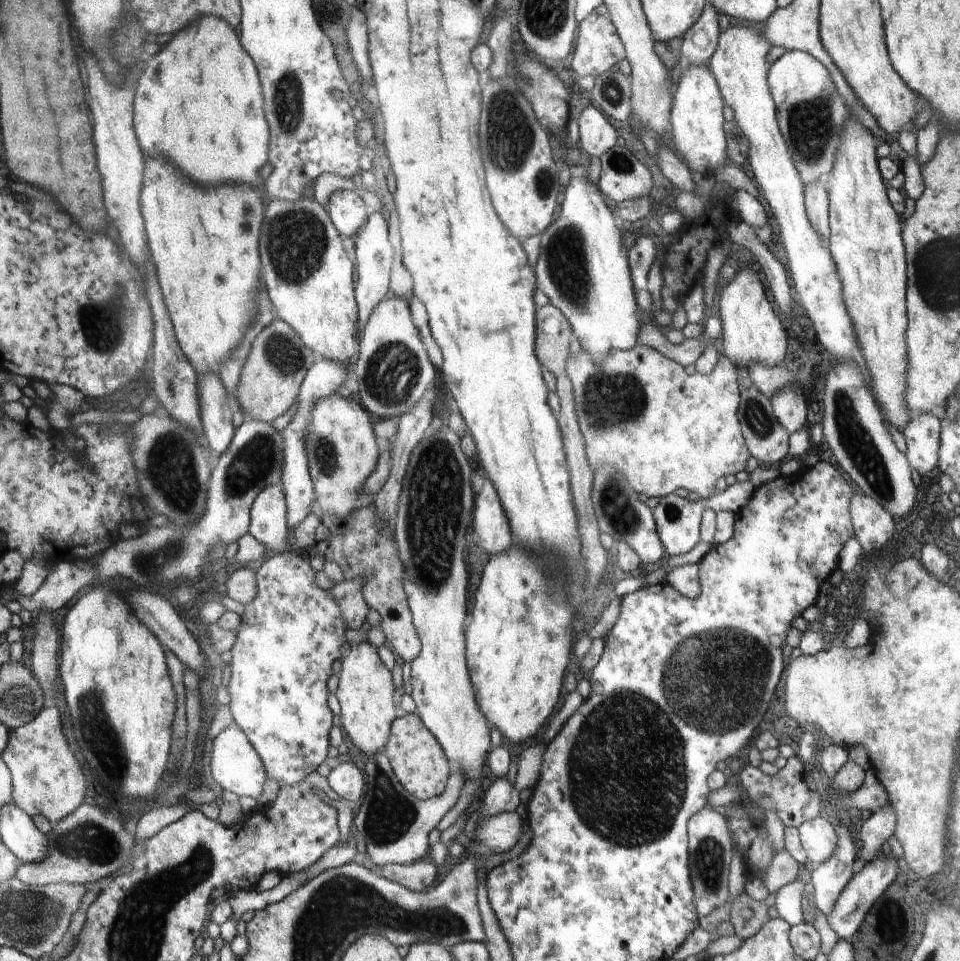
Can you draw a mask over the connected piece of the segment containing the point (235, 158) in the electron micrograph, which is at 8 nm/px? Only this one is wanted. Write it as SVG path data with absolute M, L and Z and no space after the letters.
M202 16L198 28L184 30L176 40L156 58L147 59L134 100L135 129L148 158L164 158L174 162L186 176L204 186L226 186L232 180L254 186L260 168L268 160L270 126L264 114L264 100L260 78L250 55L242 48L232 26L216 16Z

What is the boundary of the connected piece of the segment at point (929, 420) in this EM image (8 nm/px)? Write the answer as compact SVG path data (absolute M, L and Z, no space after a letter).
M933 412L916 414L903 430L906 458L920 475L927 475L938 464L940 430L940 420Z

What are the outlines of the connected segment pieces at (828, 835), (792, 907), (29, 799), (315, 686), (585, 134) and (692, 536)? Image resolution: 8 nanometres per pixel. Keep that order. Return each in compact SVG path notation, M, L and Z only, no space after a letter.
M818 816L803 822L797 829L800 846L809 861L819 865L826 862L828 858L832 858L838 844L838 836L833 824Z
M794 881L782 886L775 893L775 905L781 919L793 925L804 922L802 897L806 896L801 881Z
M58 706L43 710L32 722L10 731L7 748L2 752L14 780L14 798L21 810L33 817L44 815L54 826L72 816L88 796L86 774L70 748Z
M295 547L282 552L282 554L269 553L259 565L254 567L254 571L258 594L256 594L256 598L252 602L244 605L244 613L240 616L241 624L237 628L236 642L234 642L234 646L231 648L231 680L228 687L231 696L230 707L235 724L250 739L251 745L255 747L264 766L267 768L267 780L278 782L280 787L296 786L296 784L303 782L310 772L315 772L316 768L326 760L328 734L330 734L330 728L332 728L332 711L328 706L328 702L326 702L326 696L329 693L327 682L328 678L332 676L332 664L334 664L334 660L338 660L342 656L340 648L346 642L346 638L344 638L343 614L334 596L328 590L318 588L318 585L314 584L314 572L308 566L308 558L302 556Z
M592 104L579 114L579 141L588 156L601 157L616 144L614 126L596 110Z
M675 493L661 497L655 510L662 546L669 556L689 552L700 540L700 518L708 510L707 500L684 500Z

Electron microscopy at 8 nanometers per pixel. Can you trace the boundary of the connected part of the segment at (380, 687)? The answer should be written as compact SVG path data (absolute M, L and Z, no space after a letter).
M361 642L349 648L342 659L342 670L336 698L341 708L341 723L354 745L368 758L383 752L391 738L392 720L394 720L394 684L392 674L384 666L378 650L370 642Z

